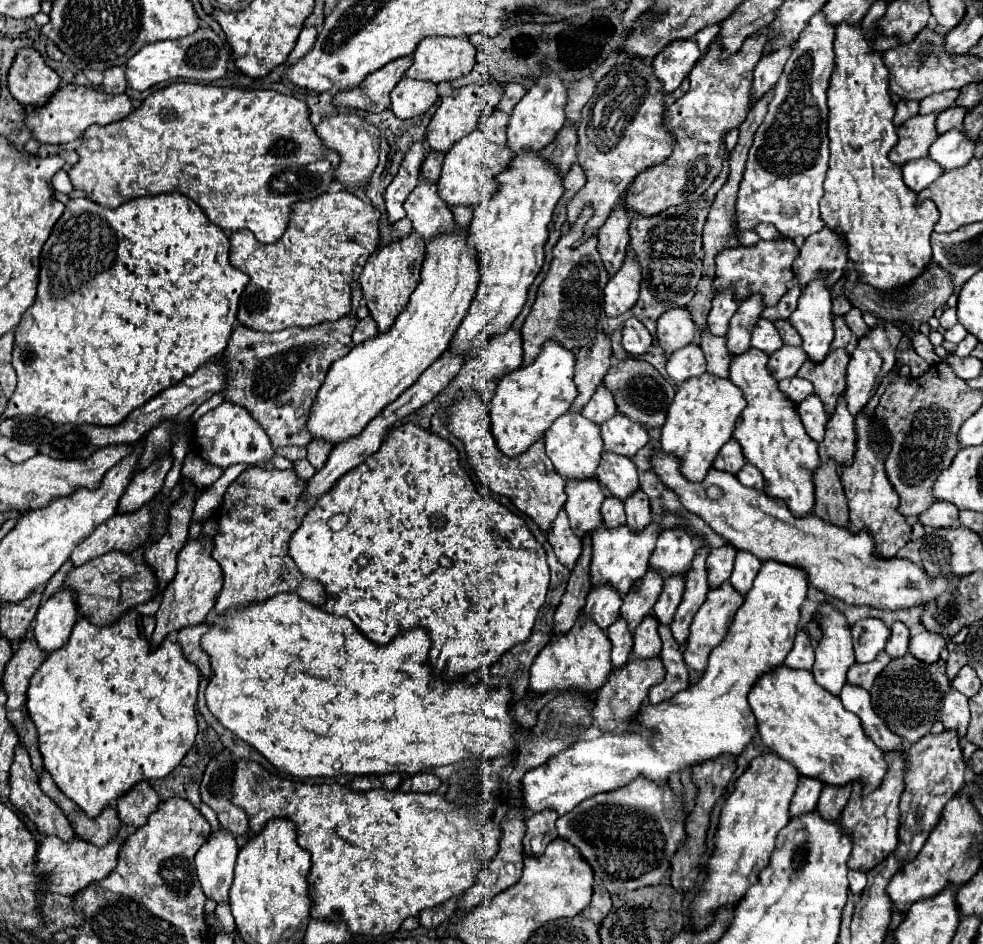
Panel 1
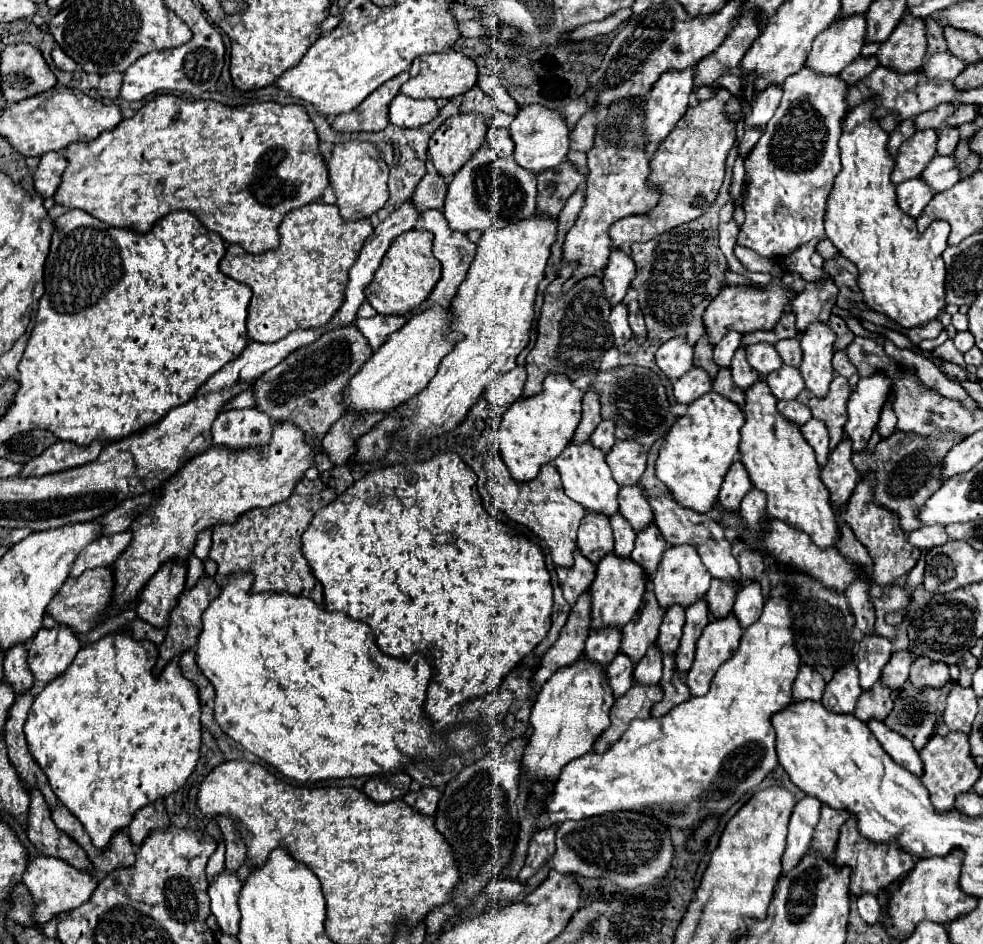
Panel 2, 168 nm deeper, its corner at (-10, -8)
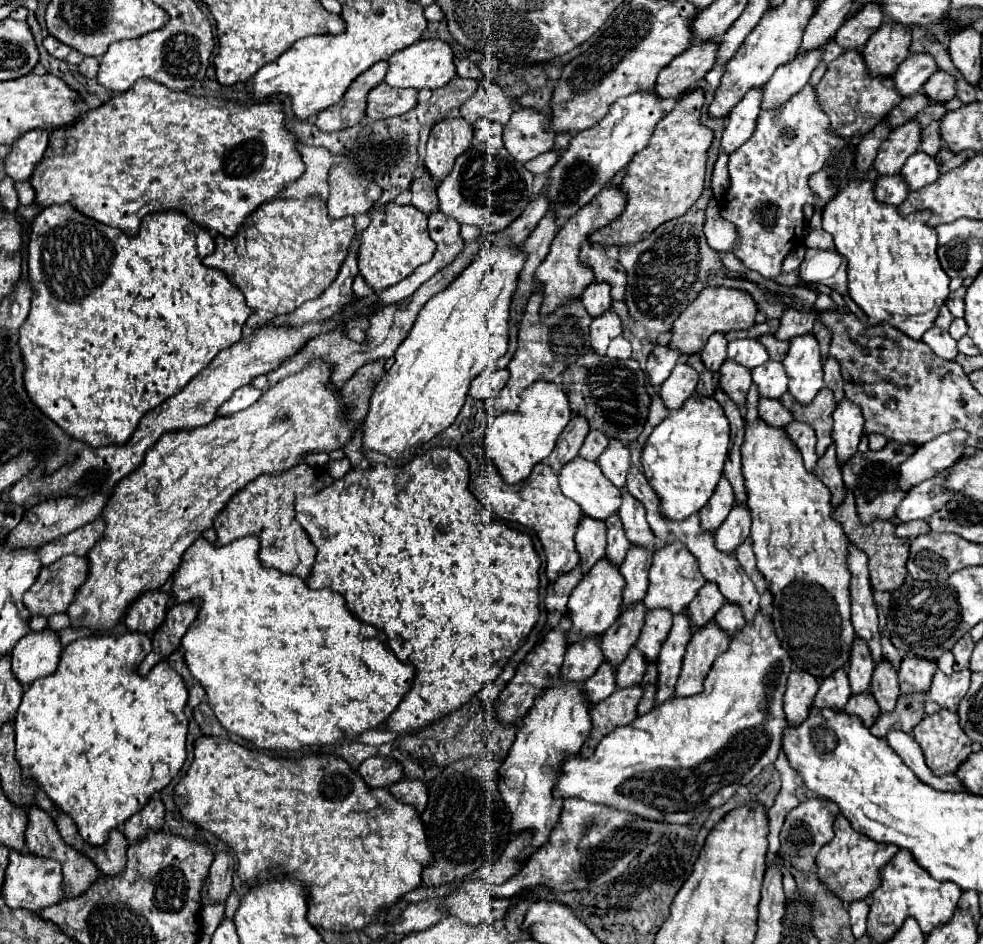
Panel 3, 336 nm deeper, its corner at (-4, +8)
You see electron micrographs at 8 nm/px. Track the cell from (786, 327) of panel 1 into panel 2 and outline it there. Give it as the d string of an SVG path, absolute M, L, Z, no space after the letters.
M789 338L789 340L779 340L775 344L775 350L779 352L783 364L789 366L799 366L801 364L801 348L799 348L799 340L797 338Z

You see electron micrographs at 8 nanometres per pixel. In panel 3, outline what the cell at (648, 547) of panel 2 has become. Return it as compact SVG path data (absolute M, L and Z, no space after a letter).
M629 548L627 558L619 566L627 586L623 592L623 606L639 602L645 598L647 592L647 572L651 564L653 550L651 548Z

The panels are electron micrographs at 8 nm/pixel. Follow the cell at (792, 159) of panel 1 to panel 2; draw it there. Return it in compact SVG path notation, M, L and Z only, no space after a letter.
M805 68L783 82L783 98L763 136L745 158L745 222L737 244L775 260L793 254L809 240L825 238L823 218L835 176L841 172L839 138L847 84L839 76L815 76Z

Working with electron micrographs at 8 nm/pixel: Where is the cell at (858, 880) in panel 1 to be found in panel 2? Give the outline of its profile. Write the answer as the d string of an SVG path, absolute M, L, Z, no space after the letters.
M865 894L865 896L857 898L857 908L859 908L859 916L863 920L867 920L867 924L877 924L881 914L883 914L877 898L871 896L871 894Z

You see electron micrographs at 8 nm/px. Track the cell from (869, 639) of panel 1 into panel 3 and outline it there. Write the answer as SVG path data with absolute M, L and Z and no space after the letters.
M857 638L853 644L853 652L851 652L851 660L849 660L849 682L851 682L851 690L853 694L865 692L871 684L871 674L873 674L873 656L869 652L869 646L865 646L865 640Z

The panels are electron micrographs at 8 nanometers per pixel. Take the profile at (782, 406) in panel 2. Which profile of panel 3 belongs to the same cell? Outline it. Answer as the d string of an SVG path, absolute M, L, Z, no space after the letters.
M761 400L759 402L759 416L773 426L785 428L793 418L789 416L789 410L781 404L781 400Z

